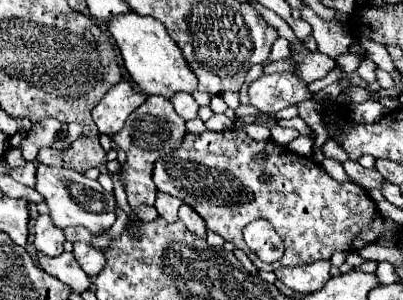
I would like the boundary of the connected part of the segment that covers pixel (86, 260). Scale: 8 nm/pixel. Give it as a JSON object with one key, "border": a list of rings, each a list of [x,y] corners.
{"border":[[[74,242],[74,258],[76,262],[80,264],[80,268],[90,276],[90,278],[96,278],[100,274],[100,270],[104,268],[104,252],[92,248],[90,244],[86,242]]]}

